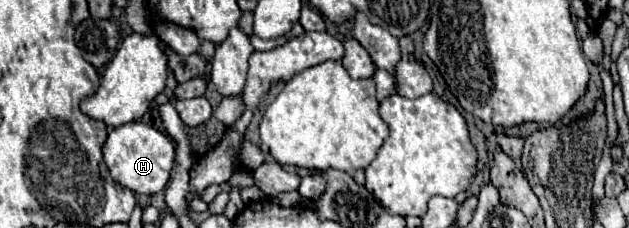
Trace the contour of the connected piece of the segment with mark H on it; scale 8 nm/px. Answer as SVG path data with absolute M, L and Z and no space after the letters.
M132 121L120 127L114 127L104 145L102 145L102 155L104 155L104 163L110 169L110 175L116 183L132 189L134 193L146 193L146 195L154 195L164 191L172 167L174 167L174 145L172 141L156 131L150 125L144 125L142 121Z

